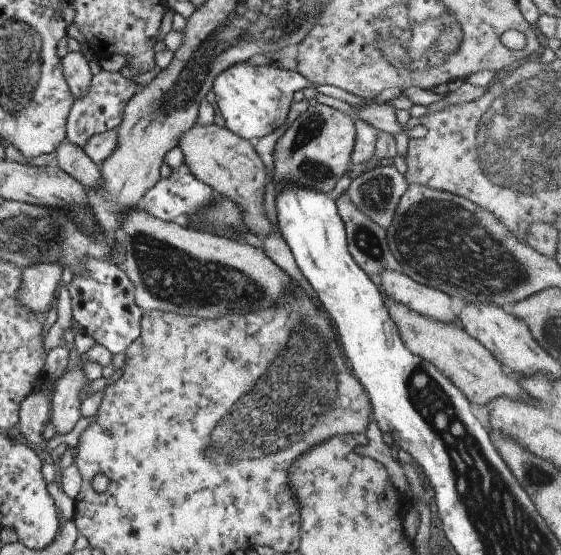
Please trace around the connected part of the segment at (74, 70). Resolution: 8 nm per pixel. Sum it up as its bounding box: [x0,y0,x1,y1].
[60,52,92,100]

